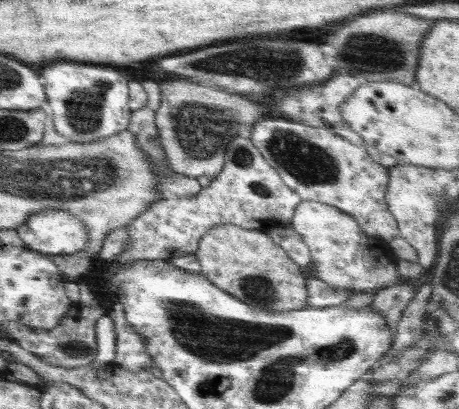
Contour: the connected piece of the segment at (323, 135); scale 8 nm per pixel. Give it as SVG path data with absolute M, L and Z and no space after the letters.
M275 115L254 122L248 138L278 172L284 184L300 195L302 201L318 201L340 209L356 218L364 233L390 242L399 236L399 229L385 201L389 168L376 163L365 145L352 145L329 130Z

